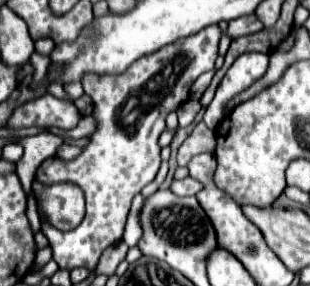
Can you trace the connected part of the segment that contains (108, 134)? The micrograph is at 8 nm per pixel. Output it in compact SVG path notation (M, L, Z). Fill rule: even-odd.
M218 24L206 26L198 34L180 38L178 42L172 42L164 46L162 50L156 50L154 54L146 54L138 58L134 64L130 64L122 74L84 74L82 76L82 88L84 92L92 98L94 102L94 116L98 118L98 130L92 134L92 140L88 148L84 150L82 156L76 160L58 160L58 158L48 158L42 162L42 166L36 172L36 178L44 184L54 184L58 180L70 180L78 184L84 190L86 196L86 216L80 222L78 228L72 232L58 232L54 230L48 222L42 220L42 232L50 240L52 248L52 258L58 262L60 268L74 270L74 268L88 268L94 270L98 264L100 254L122 240L126 218L132 206L132 198L150 182L154 180L158 168L160 168L160 146L158 138L162 130L166 128L164 120L170 112L174 112L180 104L184 104L190 96L190 86L192 82L208 72L214 70L216 58L218 58L218 42L220 42L222 30Z

